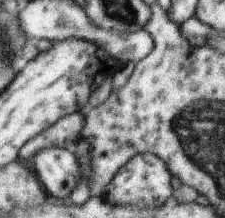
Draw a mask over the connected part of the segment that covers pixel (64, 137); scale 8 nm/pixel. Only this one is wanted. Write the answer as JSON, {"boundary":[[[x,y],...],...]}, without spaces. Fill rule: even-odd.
{"boundary":[[[82,111],[67,115],[66,118],[60,118],[54,126],[44,130],[36,138],[26,143],[18,158],[33,161],[41,150],[48,148],[73,149],[80,137],[83,136],[85,125],[85,116]]]}

